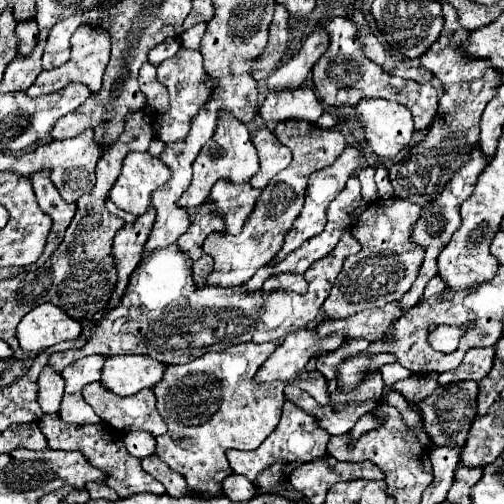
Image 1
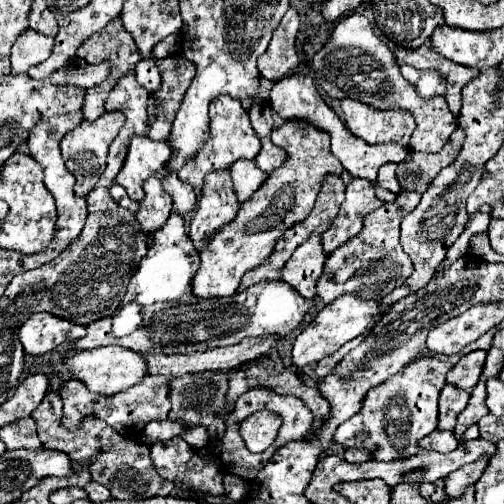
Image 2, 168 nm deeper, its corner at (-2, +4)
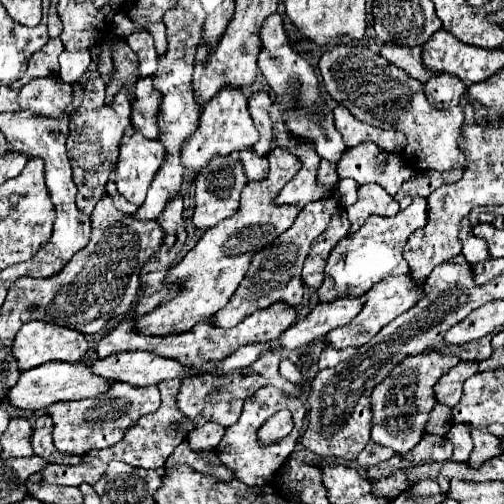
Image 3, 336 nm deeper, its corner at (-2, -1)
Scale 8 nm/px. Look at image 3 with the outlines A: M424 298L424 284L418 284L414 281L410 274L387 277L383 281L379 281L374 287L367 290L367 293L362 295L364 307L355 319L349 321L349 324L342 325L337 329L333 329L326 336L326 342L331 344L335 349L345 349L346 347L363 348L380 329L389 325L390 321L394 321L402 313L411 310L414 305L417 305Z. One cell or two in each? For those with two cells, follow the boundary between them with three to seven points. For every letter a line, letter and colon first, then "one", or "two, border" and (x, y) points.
A: one

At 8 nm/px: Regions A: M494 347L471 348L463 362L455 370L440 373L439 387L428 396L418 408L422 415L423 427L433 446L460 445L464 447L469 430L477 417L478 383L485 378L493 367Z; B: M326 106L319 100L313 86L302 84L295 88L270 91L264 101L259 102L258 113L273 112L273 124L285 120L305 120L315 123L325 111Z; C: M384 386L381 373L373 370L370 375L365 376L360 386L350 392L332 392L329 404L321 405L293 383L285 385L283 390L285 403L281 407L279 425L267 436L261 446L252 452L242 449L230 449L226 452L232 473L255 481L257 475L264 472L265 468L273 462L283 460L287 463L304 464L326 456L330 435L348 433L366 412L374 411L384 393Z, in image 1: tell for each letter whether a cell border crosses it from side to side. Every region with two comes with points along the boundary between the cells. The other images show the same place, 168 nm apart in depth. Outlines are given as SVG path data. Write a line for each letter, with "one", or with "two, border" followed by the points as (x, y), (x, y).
A: two, border (477, 383), (465, 379), (440, 385)
B: one
C: two, border (285, 401), (292, 401), (311, 414), (329, 435)

